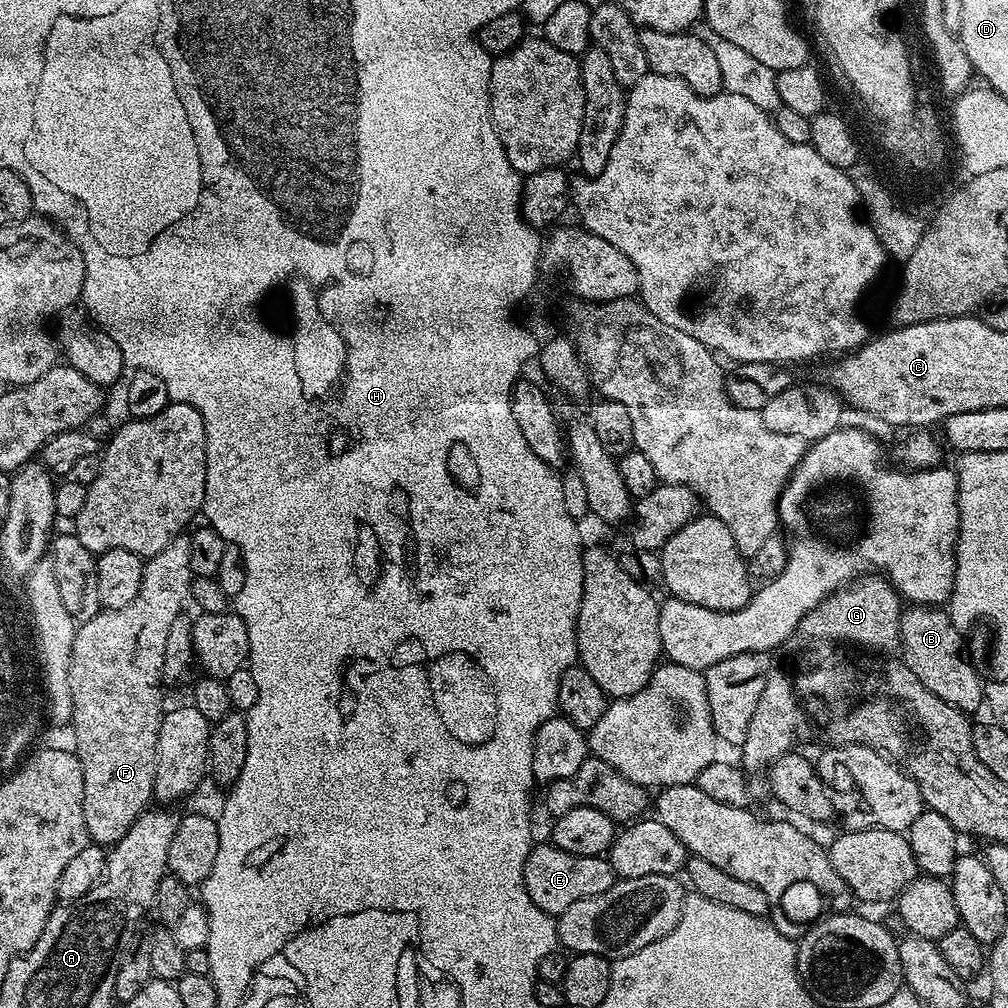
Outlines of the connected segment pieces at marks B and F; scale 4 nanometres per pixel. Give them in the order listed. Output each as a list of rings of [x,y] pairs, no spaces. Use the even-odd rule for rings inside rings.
[[[908,606],[900,613],[900,647],[899,655],[902,663],[930,690],[930,694],[938,694],[942,702],[950,702],[950,706],[959,708],[965,714],[985,703],[986,684],[980,681],[976,668],[960,656],[960,640],[962,633],[950,622],[947,611],[940,606]]]
[[[190,535],[175,536],[166,550],[144,560],[142,586],[138,586],[138,594],[134,594],[127,606],[122,606],[122,610],[105,608],[76,629],[70,654],[70,729],[76,735],[74,751],[82,762],[86,830],[91,843],[101,846],[116,844],[128,833],[130,826],[134,826],[140,813],[153,803],[158,730],[166,711],[166,703],[160,697],[166,638],[170,635],[170,625],[185,611],[184,603],[189,603],[193,579]]]

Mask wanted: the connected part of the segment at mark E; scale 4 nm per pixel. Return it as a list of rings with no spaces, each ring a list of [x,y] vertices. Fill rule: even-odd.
[[[550,842],[537,843],[526,858],[524,867],[526,890],[530,898],[534,898],[534,906],[538,906],[538,910],[548,913],[552,918],[560,917],[566,906],[574,906],[574,902],[582,898],[606,894],[606,890],[610,890],[610,886],[614,886],[617,879],[612,863],[604,856],[566,854],[566,850],[558,850]]]

